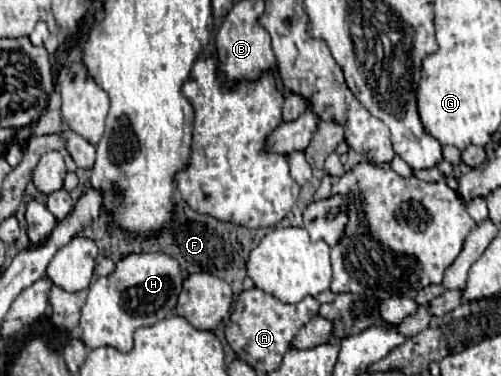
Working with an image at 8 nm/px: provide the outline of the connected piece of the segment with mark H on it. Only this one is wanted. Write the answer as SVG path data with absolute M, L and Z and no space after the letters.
M141 252L121 258L115 262L115 270L109 276L99 278L89 288L89 296L81 310L81 340L89 348L113 346L121 352L129 352L137 328L151 326L173 314L181 286L183 270L179 262L165 252Z

